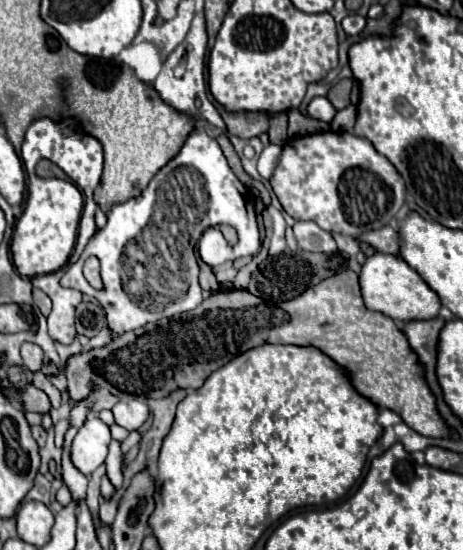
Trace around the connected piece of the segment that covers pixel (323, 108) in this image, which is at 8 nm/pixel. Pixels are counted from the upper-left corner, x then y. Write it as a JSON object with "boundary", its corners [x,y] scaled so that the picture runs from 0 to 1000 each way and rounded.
{"boundary":[[[683,175],[665,185],[661,193],[661,204],[670,215],[683,215],[683,218],[695,218],[695,222],[713,222],[726,207],[726,196],[708,185],[704,175]]]}

